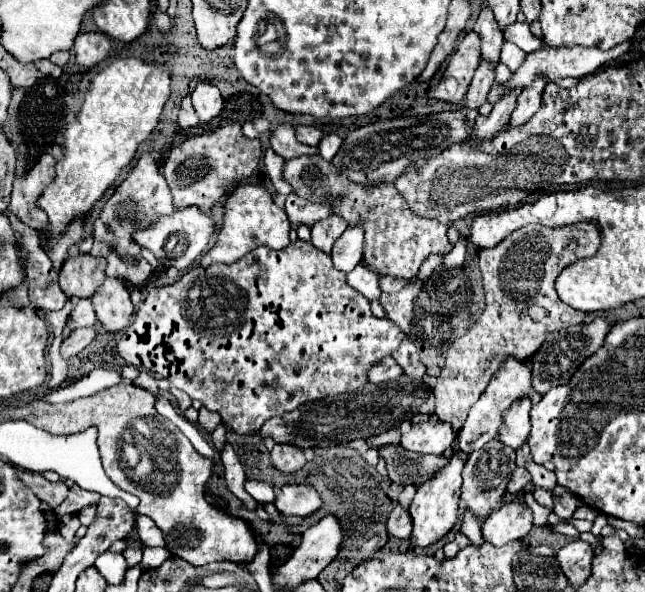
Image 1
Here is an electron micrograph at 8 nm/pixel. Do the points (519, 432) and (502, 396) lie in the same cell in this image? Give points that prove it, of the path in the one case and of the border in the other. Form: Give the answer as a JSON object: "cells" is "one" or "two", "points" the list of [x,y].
{"cells":"two","points":[[498,439],[498,433],[503,423],[504,411],[508,410],[513,405],[513,402],[517,401],[517,398],[529,395]]}

